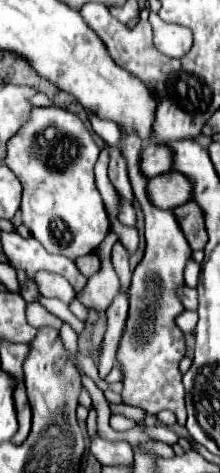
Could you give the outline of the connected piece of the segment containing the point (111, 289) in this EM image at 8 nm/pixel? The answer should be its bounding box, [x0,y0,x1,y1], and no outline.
[77,231,119,309]

